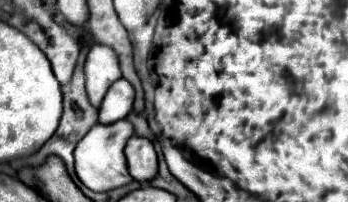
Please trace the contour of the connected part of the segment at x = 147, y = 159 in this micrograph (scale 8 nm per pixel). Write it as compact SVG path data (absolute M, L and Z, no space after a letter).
M133 134L125 146L125 156L129 174L137 182L147 182L157 174L157 154L149 138Z

